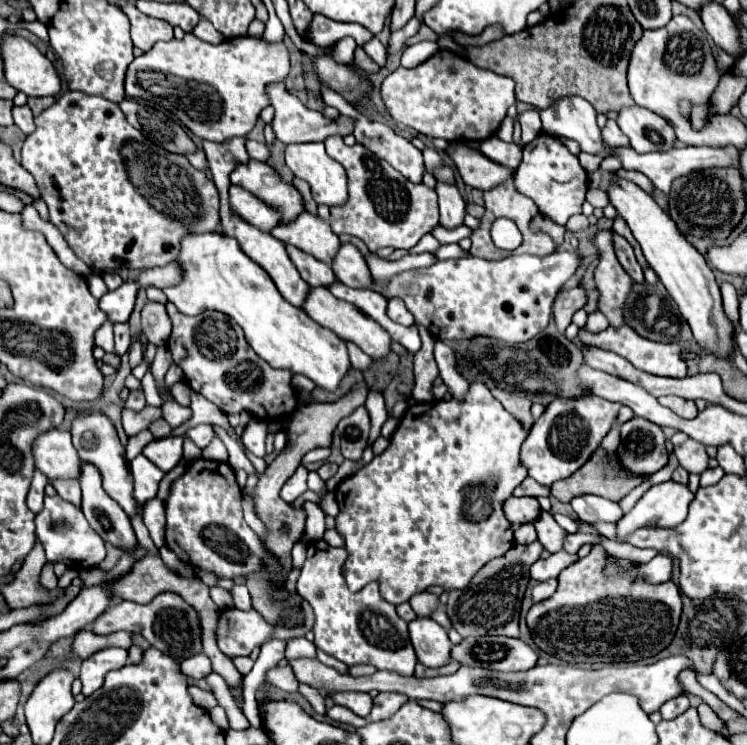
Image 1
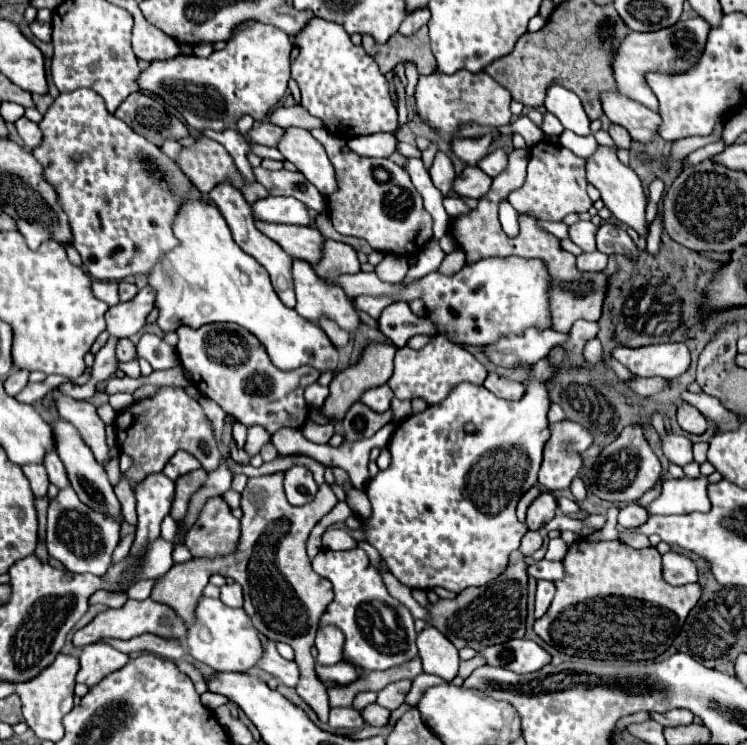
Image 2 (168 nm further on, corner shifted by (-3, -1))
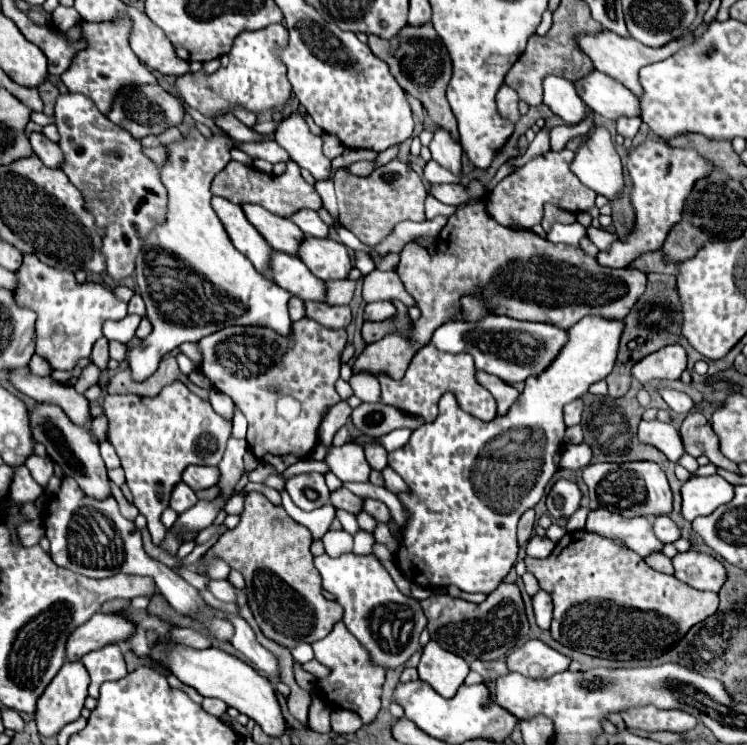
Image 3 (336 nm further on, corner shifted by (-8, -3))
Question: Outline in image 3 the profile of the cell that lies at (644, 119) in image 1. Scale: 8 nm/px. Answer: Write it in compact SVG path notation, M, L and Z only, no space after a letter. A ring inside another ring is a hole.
M594 69L592 73L576 81L574 87L586 107L606 119L638 115L636 95L632 95L622 83L618 83L606 73Z

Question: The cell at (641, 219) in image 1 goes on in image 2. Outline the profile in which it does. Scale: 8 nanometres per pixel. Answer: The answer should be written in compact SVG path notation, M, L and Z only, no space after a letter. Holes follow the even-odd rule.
M599 147L597 153L587 159L587 179L589 179L589 183L593 183L599 189L605 207L621 223L631 225L641 237L647 237L649 235L649 223L645 219L645 207L647 207L645 189L643 189L639 177L635 175L635 171L631 167L623 165L617 159L617 155L615 155L615 151L611 147Z

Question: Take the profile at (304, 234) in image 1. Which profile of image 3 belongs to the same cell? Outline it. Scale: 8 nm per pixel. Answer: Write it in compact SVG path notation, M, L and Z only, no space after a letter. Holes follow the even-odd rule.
M244 203L242 209L244 209L246 219L258 229L258 233L266 239L266 243L272 249L288 253L288 255L296 255L298 241L304 237L304 233L298 229L296 223L292 223L290 219L272 215L270 211L266 211L260 205Z

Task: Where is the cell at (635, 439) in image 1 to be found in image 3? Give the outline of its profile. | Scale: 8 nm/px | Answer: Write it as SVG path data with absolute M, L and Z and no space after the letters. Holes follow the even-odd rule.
M650 461L636 463L594 463L584 469L584 481L590 489L588 505L580 507L564 525L568 531L584 529L586 515L594 509L608 509L622 517L658 517L672 511L672 491L664 471Z

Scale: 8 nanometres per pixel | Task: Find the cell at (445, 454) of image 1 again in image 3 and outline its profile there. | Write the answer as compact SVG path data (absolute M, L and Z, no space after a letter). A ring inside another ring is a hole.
M584 317L582 321L578 321L574 327L568 329L570 333L570 341L568 345L562 349L560 357L550 365L550 369L546 369L546 373L542 373L542 377L530 377L530 381L526 381L526 387L524 387L524 393L520 393L520 397L516 399L516 403L512 405L510 413L504 415L504 417L496 417L494 421L490 423L484 423L484 421L478 421L474 417L470 417L468 413L464 413L462 409L458 409L458 403L454 401L454 395L452 393L446 393L446 397L442 397L440 401L440 415L436 421L432 423L424 423L422 427L418 427L408 445L404 445L402 449L396 449L388 455L388 465L412 487L412 493L410 497L400 497L400 501L406 505L408 513L410 513L410 519L408 519L408 525L404 525L400 529L400 547L398 547L398 553L396 553L396 563L400 567L400 571L412 581L412 583L418 583L422 587L450 587L450 585L456 585L460 587L462 591L468 591L468 593L492 593L500 583L502 579L508 575L508 571L512 569L512 565L516 563L516 555L518 555L518 545L516 545L516 525L518 525L518 519L520 515L526 511L526 509L532 509L544 495L544 489L548 485L548 481L552 479L552 475L556 473L556 465L554 465L554 453L558 451L558 447L562 445L564 441L564 431L566 431L566 425L562 421L562 407L578 397L582 397L582 393L588 391L588 387L592 383L598 383L602 379L606 379L612 369L614 369L614 363L616 363L616 357L618 357L618 347L620 347L620 337L622 337L622 331L624 331L624 323L620 319L604 319L604 317Z

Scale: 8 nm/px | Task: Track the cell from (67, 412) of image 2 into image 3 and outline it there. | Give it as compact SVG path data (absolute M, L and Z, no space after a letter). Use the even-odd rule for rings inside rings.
M30 367L12 369L10 371L10 383L24 395L36 399L60 405L62 411L68 413L70 421L82 427L90 427L92 417L88 411L88 401L84 395L80 395L70 383L58 383L50 375L38 377L30 371Z

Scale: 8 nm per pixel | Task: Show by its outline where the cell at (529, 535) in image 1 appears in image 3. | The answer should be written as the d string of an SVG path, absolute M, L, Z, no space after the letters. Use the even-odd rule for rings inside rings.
M534 535L526 545L526 553L530 557L538 557L538 559L548 557L552 553L552 549L554 549L554 543L548 537L538 537L538 535Z

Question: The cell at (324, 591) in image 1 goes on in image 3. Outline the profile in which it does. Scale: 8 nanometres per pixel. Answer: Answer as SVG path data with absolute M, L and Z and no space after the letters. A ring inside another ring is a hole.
M346 553L340 555L336 559L328 557L328 555L320 555L314 559L316 569L322 575L322 587L330 593L334 593L338 597L338 603L344 607L344 625L348 627L348 631L370 651L372 659L378 665L384 665L386 669L392 667L400 667L404 665L420 647L418 647L418 637L422 633L422 629L426 627L426 617L424 611L420 607L418 601L414 601L412 597L406 597L398 591L398 587L394 585L392 577L388 575L388 571L380 565L380 561L374 555L354 555L354 553Z

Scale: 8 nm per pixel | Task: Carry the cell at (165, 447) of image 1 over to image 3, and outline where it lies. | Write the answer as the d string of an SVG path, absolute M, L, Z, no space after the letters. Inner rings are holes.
M190 465L190 469L186 469L186 473L182 477L184 477L182 481L188 483L194 491L208 489L208 487L214 487L220 481L220 469Z

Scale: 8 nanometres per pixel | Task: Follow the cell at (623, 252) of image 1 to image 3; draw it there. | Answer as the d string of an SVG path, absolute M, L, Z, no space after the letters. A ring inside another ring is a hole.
M588 227L588 229L586 229L586 233L588 233L590 241L592 241L600 251L608 249L608 247L614 243L614 239L616 239L616 235L614 235L614 233L608 233L608 231L604 231L604 229Z

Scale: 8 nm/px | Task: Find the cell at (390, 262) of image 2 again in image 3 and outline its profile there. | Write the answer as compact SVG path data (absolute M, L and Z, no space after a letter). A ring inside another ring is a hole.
M377 268L368 277L364 277L362 297L366 303L384 301L384 299L400 299L404 305L414 305L414 301L402 289L398 275L394 271L380 271Z

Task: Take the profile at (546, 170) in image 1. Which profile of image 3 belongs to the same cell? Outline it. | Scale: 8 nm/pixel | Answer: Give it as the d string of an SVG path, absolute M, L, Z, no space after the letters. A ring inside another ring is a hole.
M546 151L534 159L530 159L524 167L502 179L496 189L486 199L486 211L492 219L496 219L504 227L524 227L530 229L542 219L542 207L546 203L554 203L566 211L582 213L594 207L596 191L582 185L574 173L570 173L570 161L574 159L574 151Z

